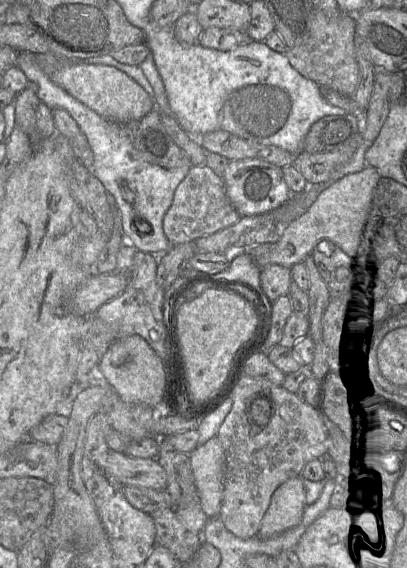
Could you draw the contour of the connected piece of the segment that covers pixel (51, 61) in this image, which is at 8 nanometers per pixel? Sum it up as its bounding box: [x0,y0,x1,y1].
[17,52,188,256]

